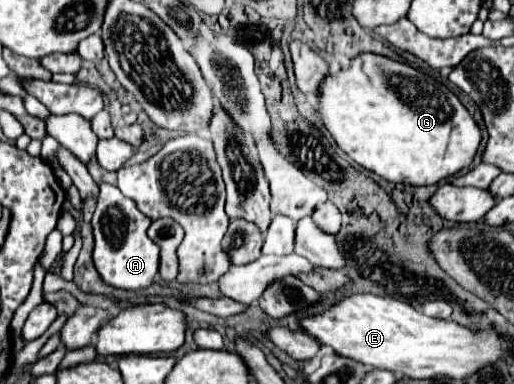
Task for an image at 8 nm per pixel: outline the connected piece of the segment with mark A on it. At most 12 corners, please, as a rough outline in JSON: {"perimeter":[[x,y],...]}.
{"perimeter":[[98,183],[92,261],[116,289],[158,273],[150,219],[116,185]]}

